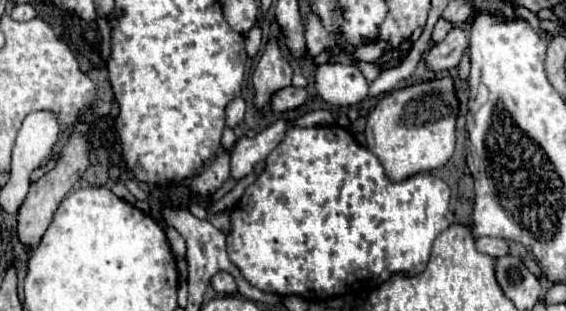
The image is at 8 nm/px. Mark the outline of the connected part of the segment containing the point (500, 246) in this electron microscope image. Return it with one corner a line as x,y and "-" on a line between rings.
478,237
476,239
476,249
480,253
486,253
490,257
502,257
508,253
508,243
504,239
494,239
494,237

